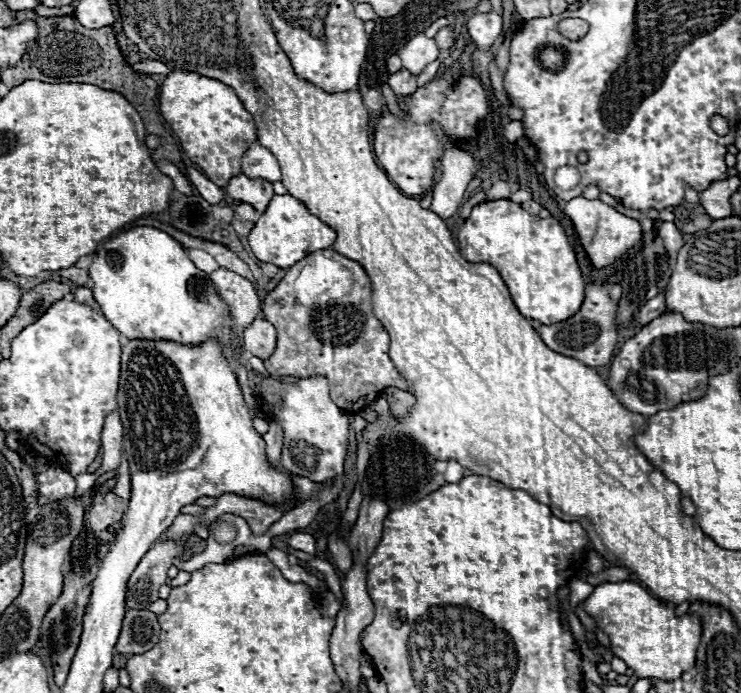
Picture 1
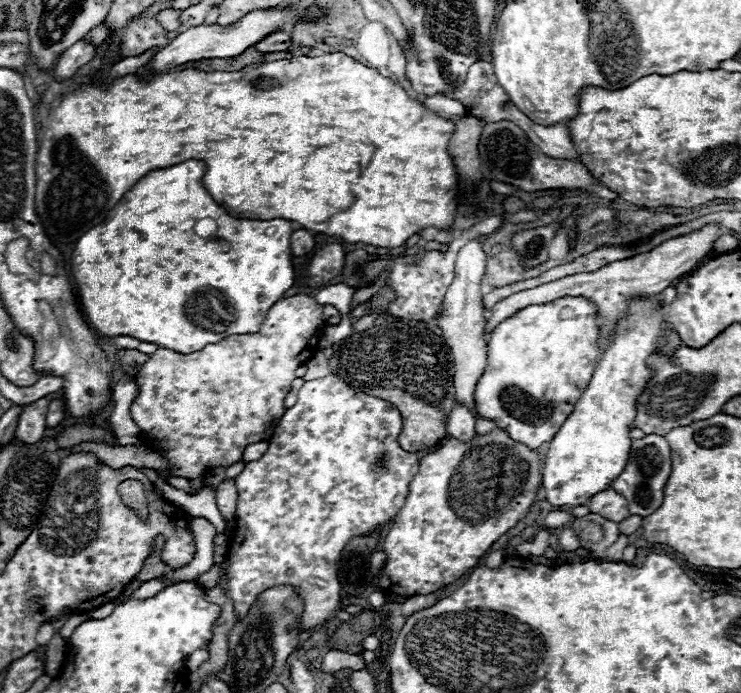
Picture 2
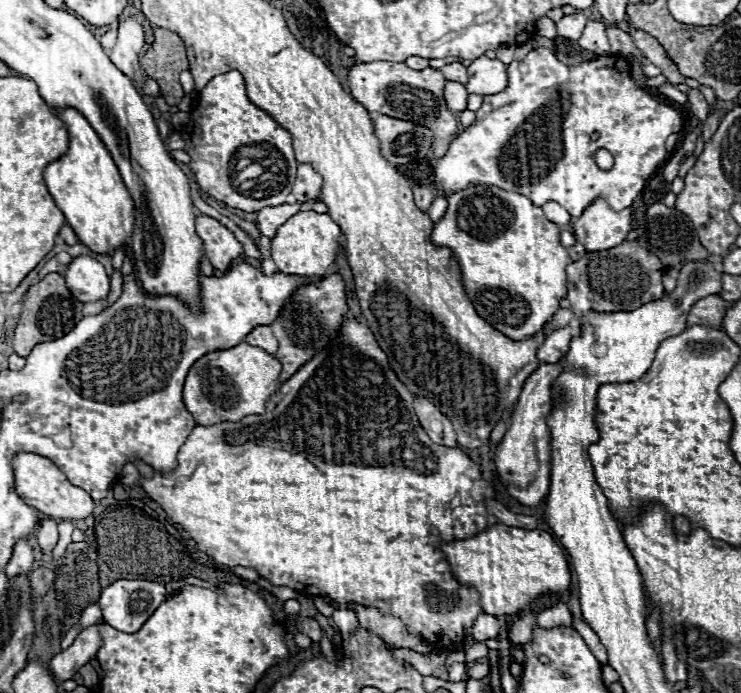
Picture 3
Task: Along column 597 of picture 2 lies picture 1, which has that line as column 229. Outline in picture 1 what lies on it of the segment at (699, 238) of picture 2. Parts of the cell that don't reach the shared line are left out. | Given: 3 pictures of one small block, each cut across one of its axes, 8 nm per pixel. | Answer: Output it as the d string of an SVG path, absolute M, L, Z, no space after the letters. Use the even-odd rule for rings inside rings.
M226 268L212 272L210 280L212 280L216 292L222 296L222 300L230 306L232 330L240 342L242 330L246 326L250 326L254 322L254 318L258 318L258 314L260 314L260 298L254 290L254 284Z

